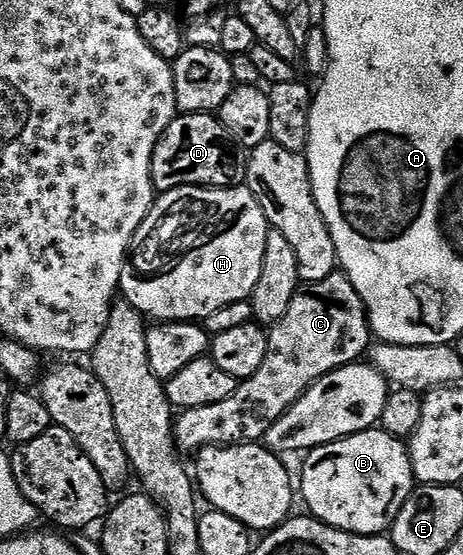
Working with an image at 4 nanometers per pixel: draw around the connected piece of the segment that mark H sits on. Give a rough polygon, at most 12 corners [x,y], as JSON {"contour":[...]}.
{"contour":[[249,200],[237,228],[172,275],[124,268],[120,295],[153,322],[203,322],[249,300],[269,219]]}

